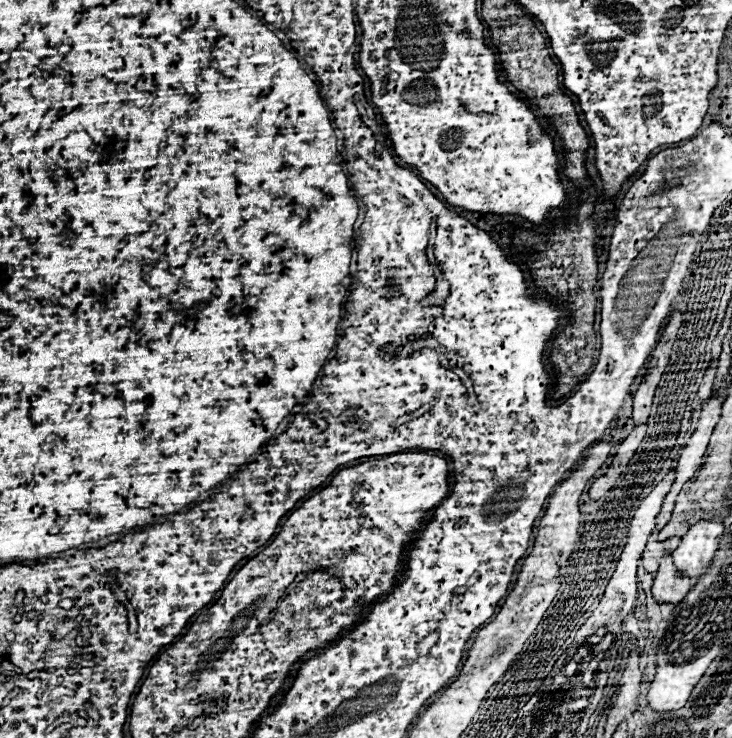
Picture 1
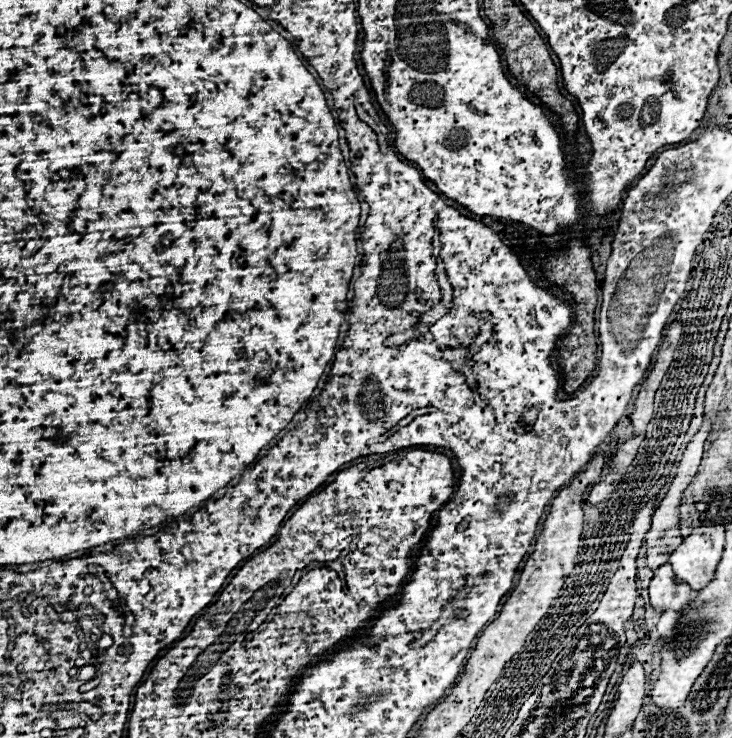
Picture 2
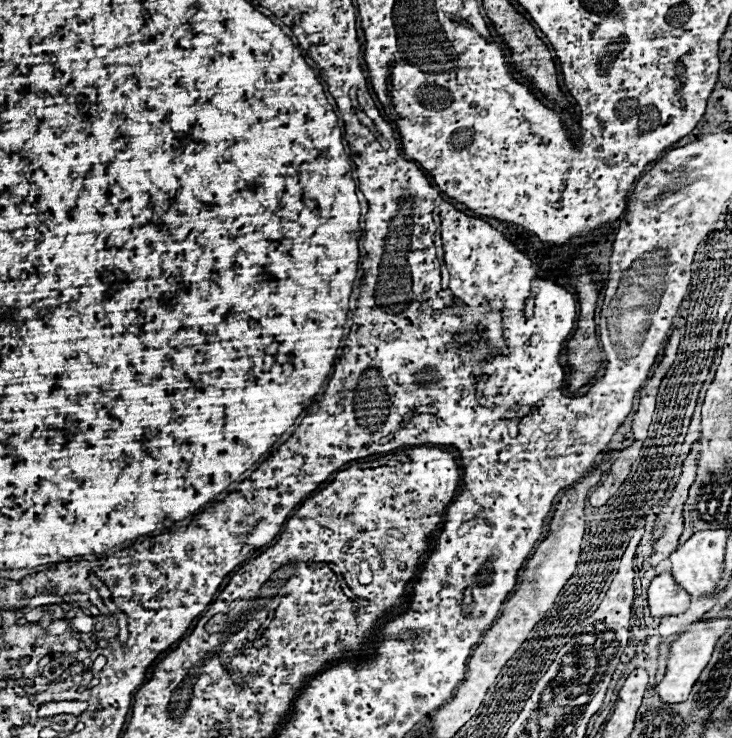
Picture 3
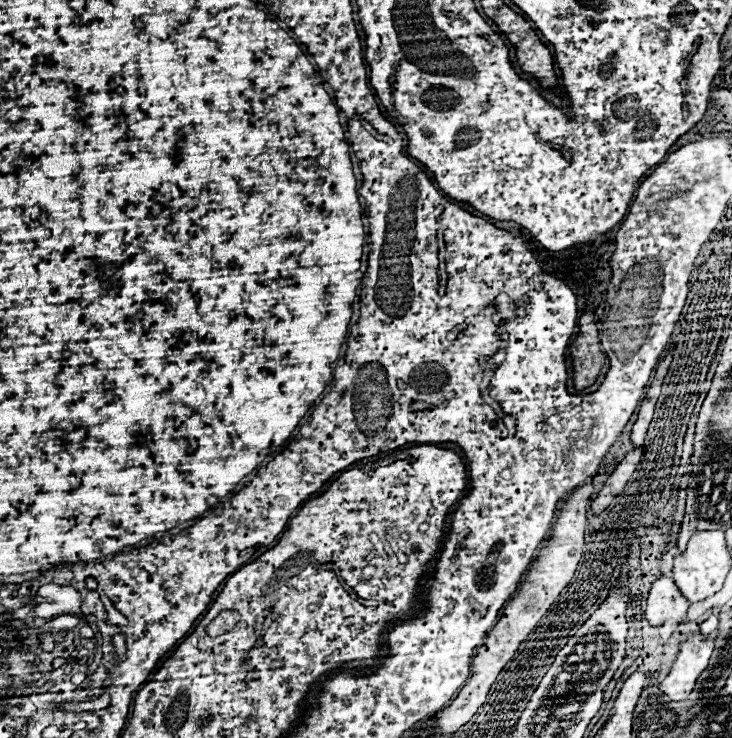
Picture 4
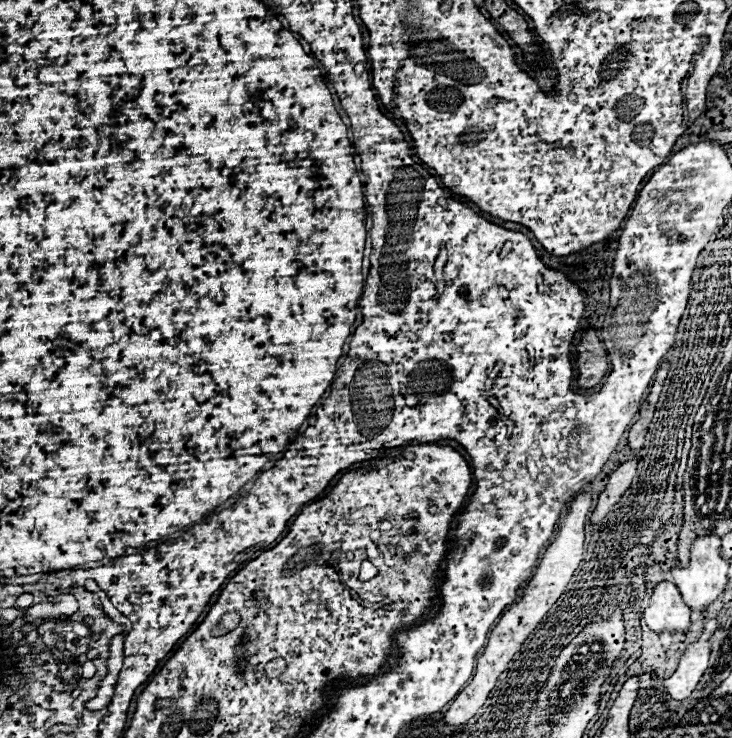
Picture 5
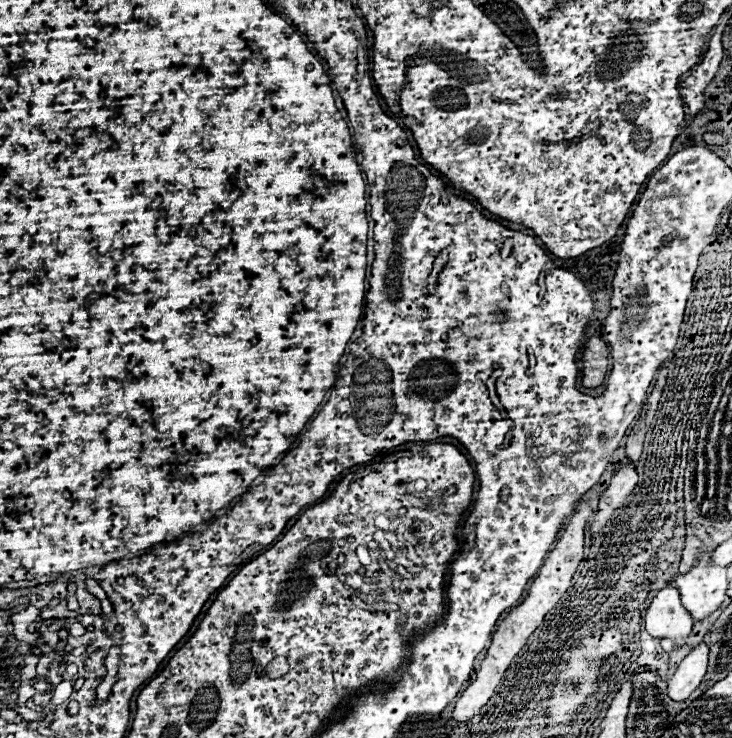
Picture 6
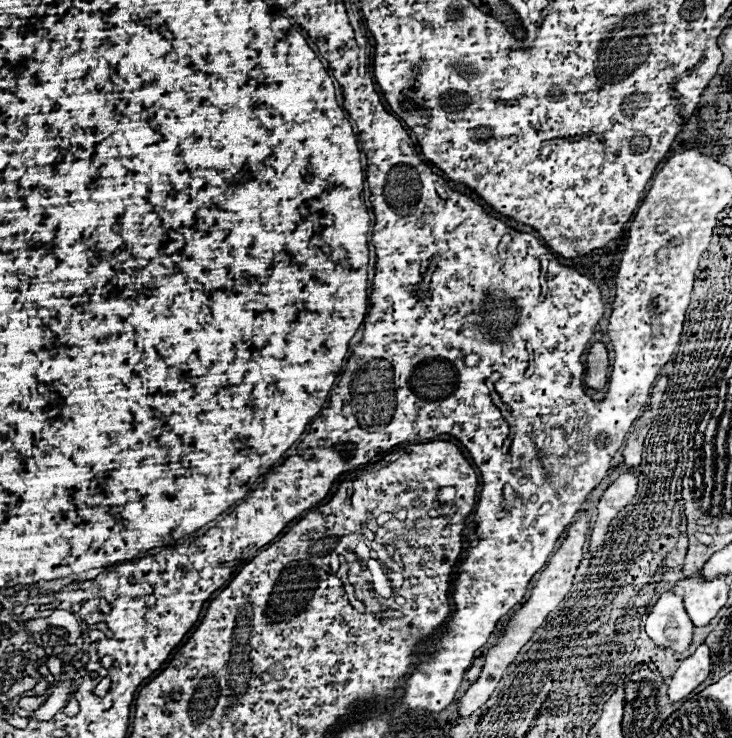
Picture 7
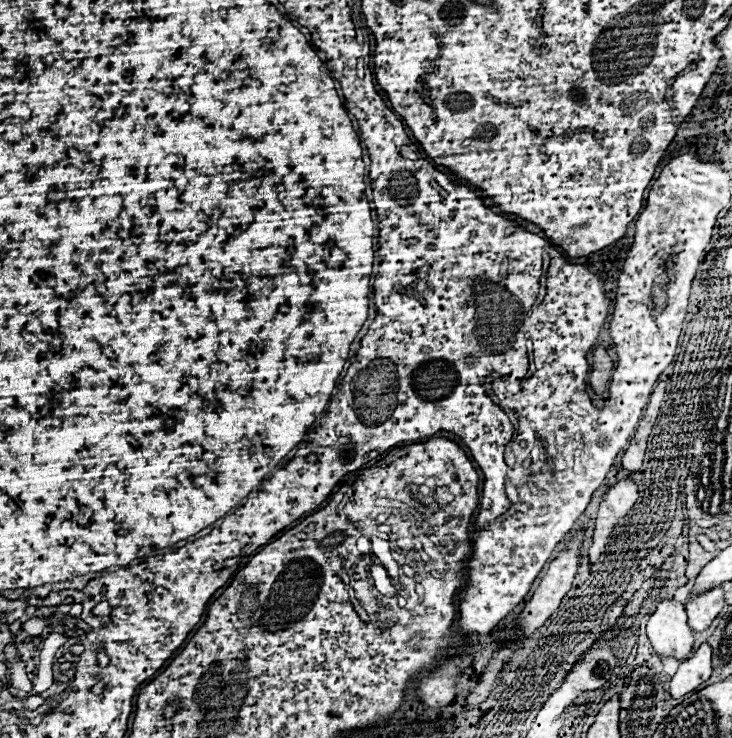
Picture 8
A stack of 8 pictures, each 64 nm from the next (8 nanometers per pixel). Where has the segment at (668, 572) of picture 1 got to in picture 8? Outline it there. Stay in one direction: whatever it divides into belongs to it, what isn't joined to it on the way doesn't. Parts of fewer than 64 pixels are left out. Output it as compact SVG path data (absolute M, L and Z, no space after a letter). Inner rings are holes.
M662 600L646 622L646 634L660 656L686 660L692 652L692 628L678 600Z

